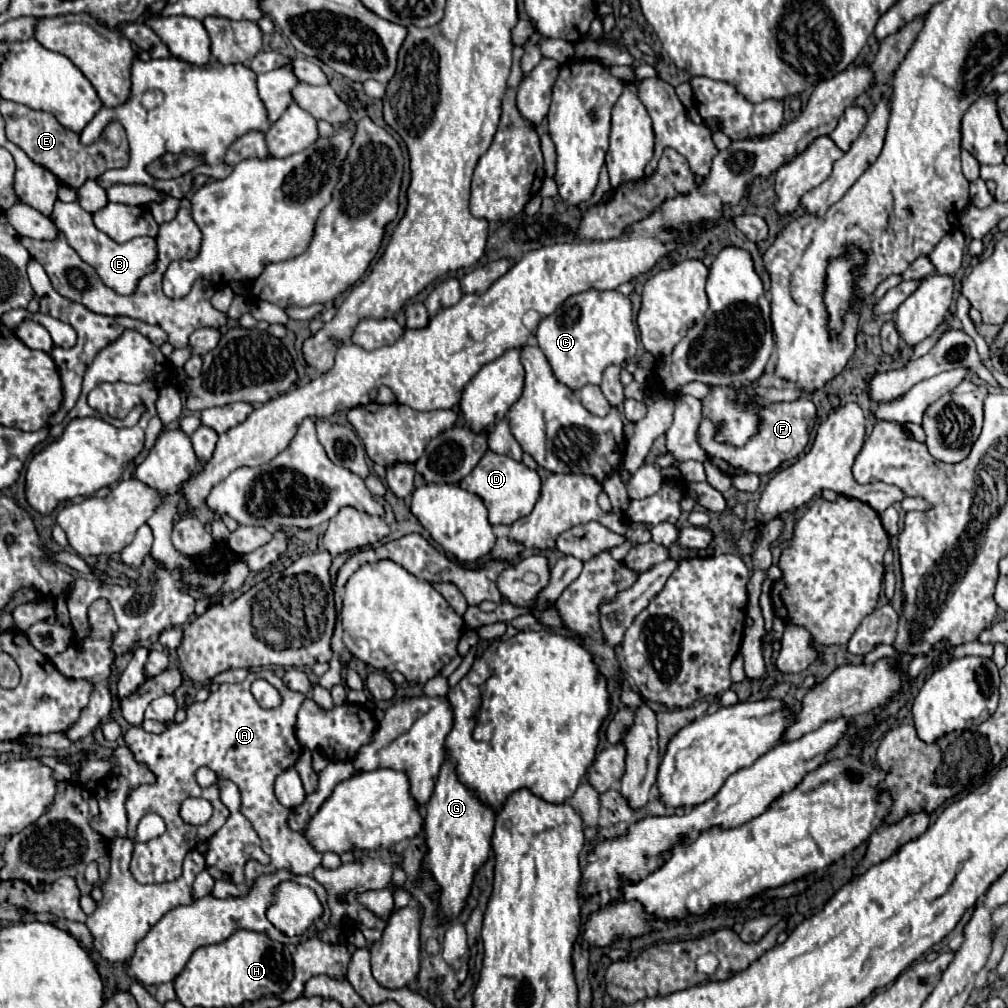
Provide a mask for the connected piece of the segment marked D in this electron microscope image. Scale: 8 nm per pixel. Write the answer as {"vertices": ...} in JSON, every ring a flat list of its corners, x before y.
{"vertices":[[486,451,484,457,480,459,480,463,472,469,470,475,466,475,460,481,460,487,464,487,466,491,478,495,482,499,482,503,488,509,488,521,492,525,512,525,514,521,518,521,520,517,528,515,538,497,540,497,540,477,536,471,528,469,524,463,514,461,508,455,498,455,494,451]]}

